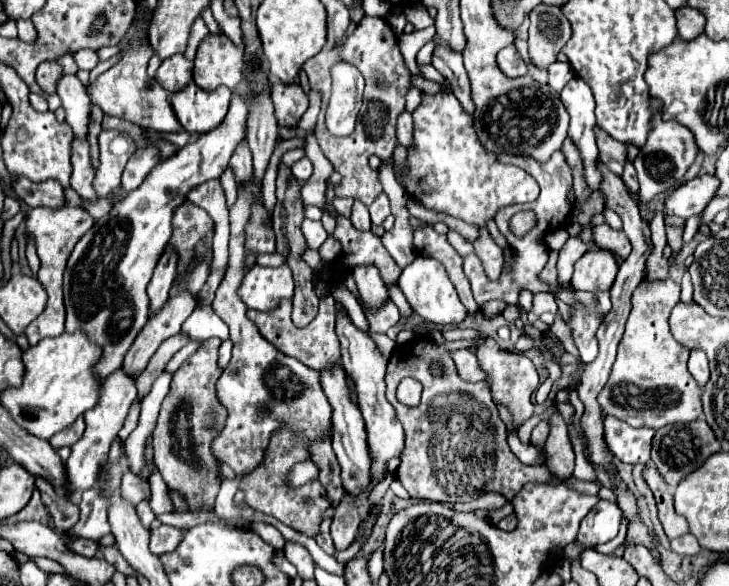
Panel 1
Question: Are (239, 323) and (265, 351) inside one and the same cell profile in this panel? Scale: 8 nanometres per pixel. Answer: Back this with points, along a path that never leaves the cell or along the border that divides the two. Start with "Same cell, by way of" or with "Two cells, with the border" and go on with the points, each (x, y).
Same cell, by way of (246, 327), (252, 344)

